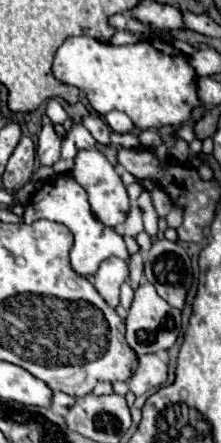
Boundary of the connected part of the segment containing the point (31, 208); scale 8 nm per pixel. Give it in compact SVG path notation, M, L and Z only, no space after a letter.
M56 174L52 178L48 178L40 190L36 190L32 200L26 204L24 222L32 224L40 218L60 222L74 234L74 248L70 252L70 260L72 260L72 268L80 276L96 274L100 262L110 256L118 256L118 258L128 260L128 250L126 250L124 238L114 228L98 222L98 218L90 210L86 190L82 190L82 186L78 186L78 182L74 182L72 174Z

